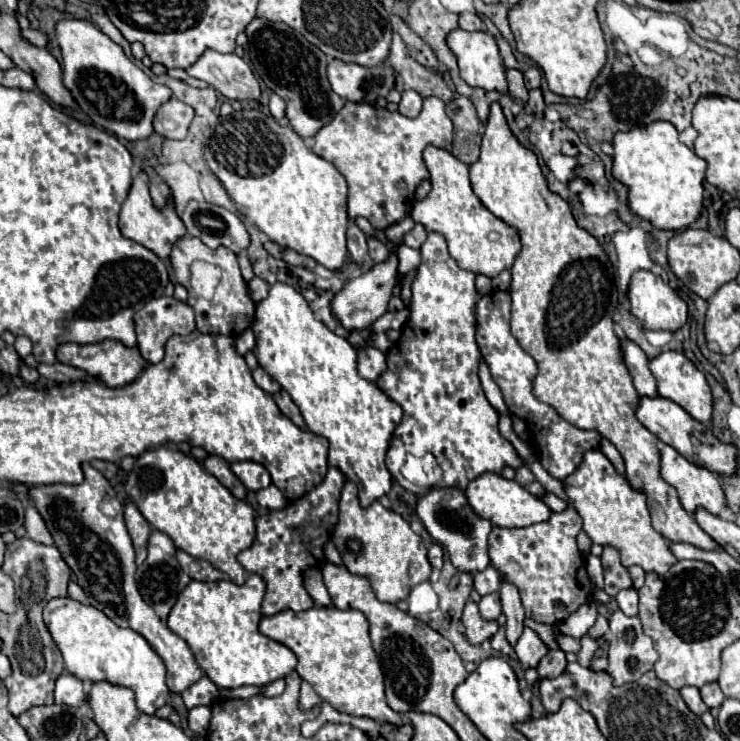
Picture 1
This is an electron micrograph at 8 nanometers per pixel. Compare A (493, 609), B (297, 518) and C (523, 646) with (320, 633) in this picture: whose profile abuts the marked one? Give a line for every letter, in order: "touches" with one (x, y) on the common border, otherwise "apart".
A: apart
B: touches (290, 609)
C: apart

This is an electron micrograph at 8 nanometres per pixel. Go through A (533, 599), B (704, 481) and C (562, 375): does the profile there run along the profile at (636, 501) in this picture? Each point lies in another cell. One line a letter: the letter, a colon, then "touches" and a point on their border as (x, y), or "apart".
A: touches (578, 514)
B: apart
C: touches (647, 508)

